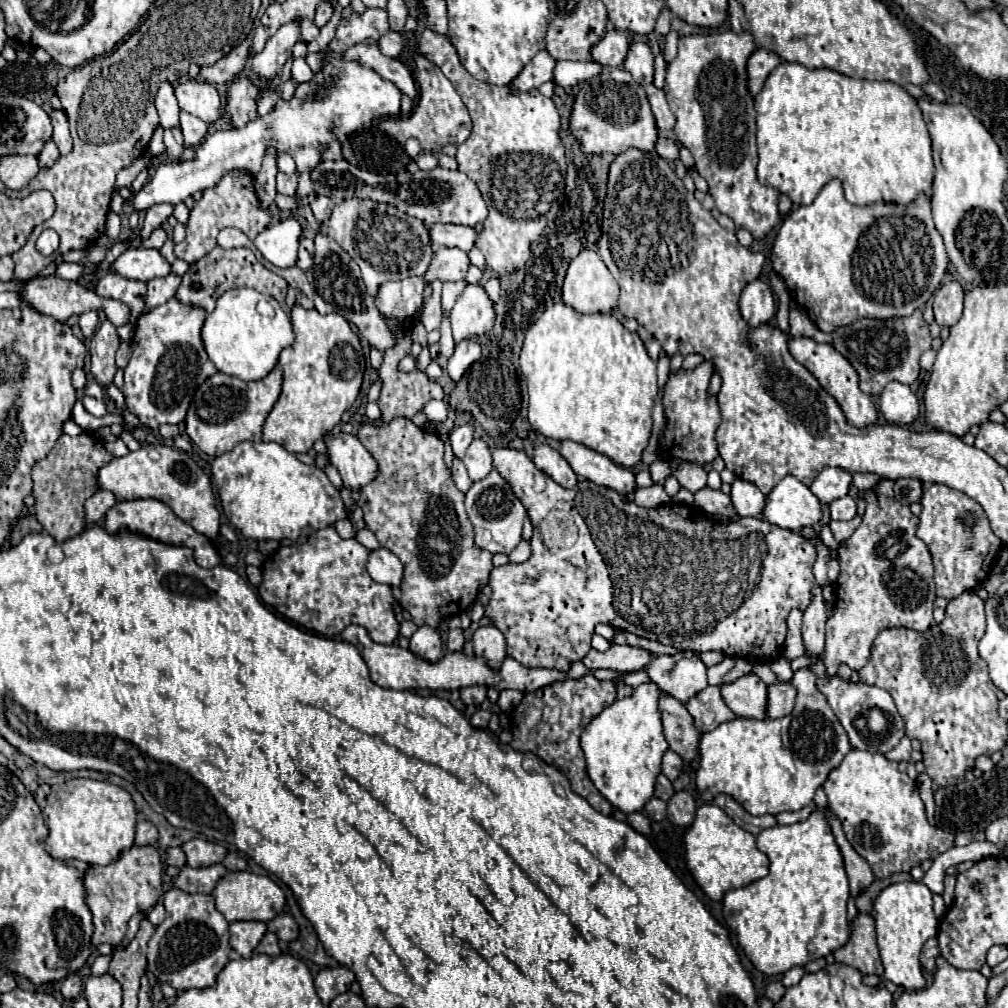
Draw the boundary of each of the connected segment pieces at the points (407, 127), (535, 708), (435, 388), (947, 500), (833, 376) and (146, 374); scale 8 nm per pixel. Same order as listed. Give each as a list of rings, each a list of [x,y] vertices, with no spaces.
[[[416,56],[414,58],[414,72],[416,72],[416,80],[420,86],[420,98],[412,110],[412,114],[408,118],[388,118],[384,122],[378,124],[380,130],[384,130],[386,134],[394,136],[398,142],[406,142],[408,138],[418,138],[424,152],[440,152],[442,146],[446,144],[462,144],[470,132],[472,132],[472,120],[470,114],[462,102],[462,98],[458,96],[456,88],[452,86],[452,82],[442,74],[442,70],[432,64],[430,60]]]
[[[586,674],[578,680],[568,678],[564,682],[554,682],[550,686],[544,686],[536,692],[526,692],[524,700],[512,712],[514,750],[534,752],[546,764],[556,766],[560,772],[566,774],[566,778],[572,784],[572,790],[582,798],[586,798],[598,812],[606,816],[612,814],[616,808],[596,790],[596,786],[588,778],[584,752],[580,748],[580,734],[590,724],[592,718],[596,718],[606,706],[610,706],[616,700],[616,690],[618,690],[618,682],[602,682]]]
[[[398,330],[396,336],[398,336],[398,344],[396,344],[394,348],[390,348],[390,350],[384,352],[384,364],[382,364],[382,368],[378,370],[378,376],[380,376],[380,380],[384,382],[382,392],[380,392],[380,398],[378,398],[378,406],[380,406],[380,410],[382,410],[382,416],[380,416],[378,420],[372,420],[374,426],[382,426],[382,424],[386,424],[386,422],[390,422],[390,420],[394,420],[394,418],[398,418],[398,416],[412,418],[416,412],[422,412],[422,410],[424,410],[426,402],[430,402],[430,400],[444,400],[444,398],[446,398],[444,388],[442,388],[438,382],[432,382],[432,380],[430,380],[424,372],[420,372],[418,368],[412,370],[412,372],[408,372],[408,374],[402,374],[402,372],[396,370],[398,362],[406,356],[406,352],[410,352],[410,344],[412,344],[412,338],[410,338],[408,330]]]
[[[932,484],[924,490],[922,494],[922,512],[918,516],[918,528],[916,528],[916,536],[920,540],[926,542],[926,546],[930,548],[930,554],[932,554],[932,560],[934,560],[934,584],[936,584],[936,596],[942,596],[942,598],[956,598],[960,596],[964,590],[972,590],[976,588],[978,584],[982,584],[988,576],[988,564],[992,564],[994,568],[994,562],[996,562],[996,556],[998,552],[1002,550],[1002,540],[992,532],[990,528],[990,522],[982,510],[982,506],[972,500],[970,496],[958,492],[958,490],[952,490],[944,484]]]
[[[790,338],[790,354],[814,374],[814,378],[820,382],[820,386],[838,402],[846,420],[852,426],[866,428],[866,426],[872,426],[878,422],[878,412],[876,412],[876,406],[872,402],[872,396],[860,392],[860,388],[858,388],[856,370],[830,344],[820,344],[820,342],[814,342],[812,338]]]
[[[172,298],[136,322],[132,358],[124,370],[122,392],[128,410],[134,412],[144,426],[158,430],[162,424],[184,422],[196,388],[218,372],[202,346],[200,330],[204,318],[206,312],[202,308],[186,306]]]

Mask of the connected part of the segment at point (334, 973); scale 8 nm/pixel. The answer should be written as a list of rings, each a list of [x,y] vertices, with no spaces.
[[[338,966],[338,968],[324,968],[318,972],[318,976],[314,978],[318,996],[322,1000],[324,1006],[328,1006],[338,994],[346,992],[350,988],[350,984],[354,982],[354,974],[352,970]]]

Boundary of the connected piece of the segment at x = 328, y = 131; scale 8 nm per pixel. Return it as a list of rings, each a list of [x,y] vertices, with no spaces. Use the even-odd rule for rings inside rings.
[[[366,8],[360,14],[352,12],[350,18],[340,18],[334,38],[324,48],[324,64],[320,72],[314,72],[310,82],[298,84],[294,96],[290,100],[278,100],[274,110],[266,116],[258,116],[254,122],[248,122],[242,128],[210,132],[206,140],[196,146],[196,160],[162,164],[150,182],[144,184],[142,190],[134,192],[134,212],[146,212],[150,206],[162,202],[184,202],[196,190],[214,188],[218,180],[230,170],[246,170],[248,174],[256,174],[268,146],[272,146],[276,154],[290,154],[296,160],[298,172],[310,172],[322,160],[322,152],[330,142],[370,126],[374,120],[398,116],[402,98],[400,88],[394,82],[384,80],[378,72],[362,66],[360,62],[342,58],[344,52],[354,44],[366,40],[378,42],[386,32],[390,32],[388,14],[380,8]]]

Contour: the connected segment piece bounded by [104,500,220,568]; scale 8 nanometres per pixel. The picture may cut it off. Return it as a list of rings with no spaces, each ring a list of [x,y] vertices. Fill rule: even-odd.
[[[130,500],[130,502],[116,502],[104,518],[104,528],[110,534],[118,534],[120,530],[130,530],[134,534],[142,534],[146,538],[154,538],[162,544],[172,544],[172,546],[186,546],[190,550],[194,550],[194,560],[198,562],[198,566],[202,568],[214,568],[220,564],[220,554],[214,546],[214,542],[202,534],[198,534],[196,530],[192,530],[190,524],[182,522],[166,504],[158,502],[158,500]]]

